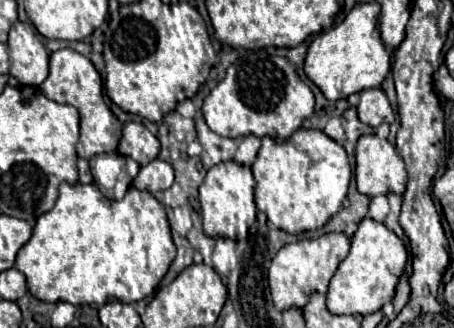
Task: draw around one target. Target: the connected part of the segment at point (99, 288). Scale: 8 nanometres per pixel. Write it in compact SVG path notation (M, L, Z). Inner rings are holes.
M64 182L64 184L60 184L60 196L58 196L54 208L38 218L32 238L28 240L28 244L24 244L24 248L20 248L20 252L16 256L16 268L26 276L30 294L42 302L70 302L74 306L80 306L80 304L106 304L108 300L120 300L120 302L128 304L128 302L138 302L142 298L154 294L156 286L168 272L174 256L176 256L176 246L170 236L170 224L166 210L150 192L140 192L136 188L128 188L126 196L118 202L118 200L108 200L106 196L102 196L102 192L96 188L96 184L66 184Z

